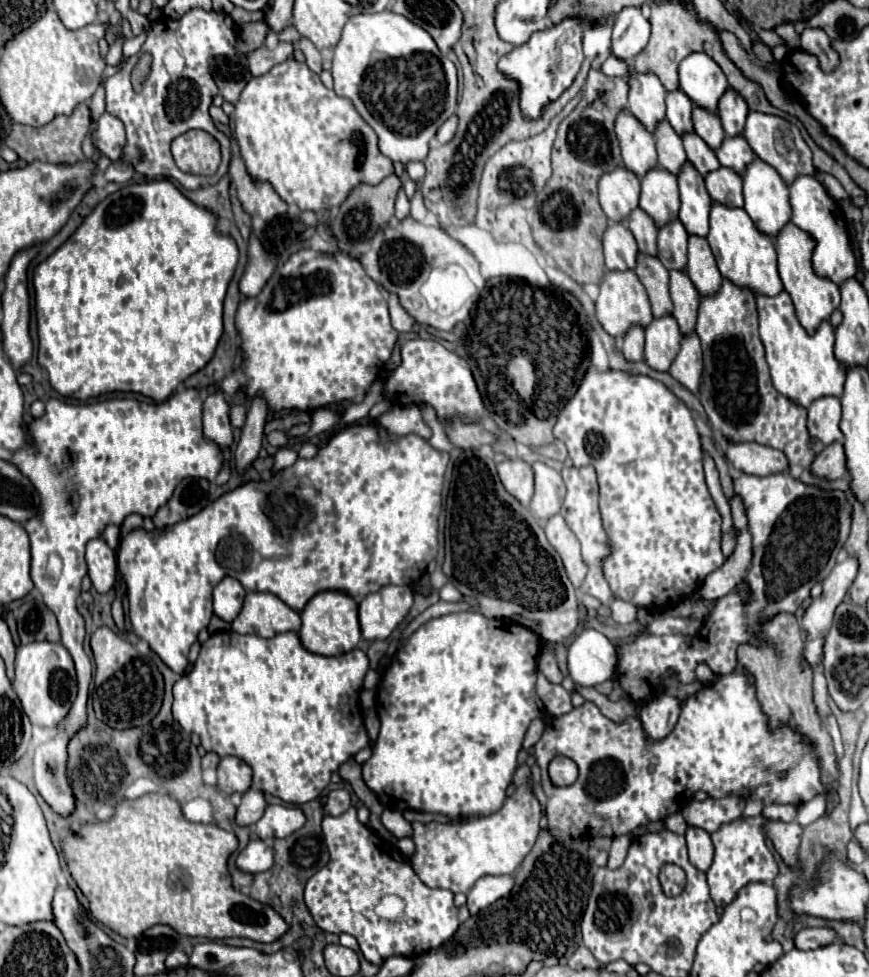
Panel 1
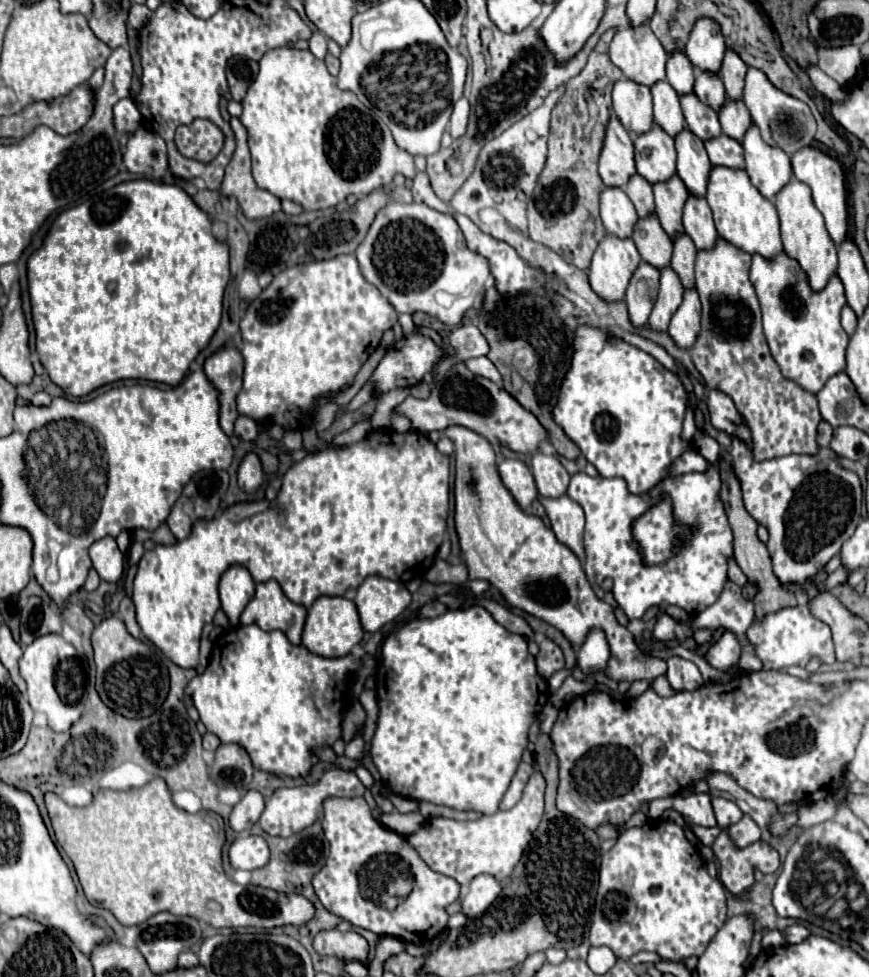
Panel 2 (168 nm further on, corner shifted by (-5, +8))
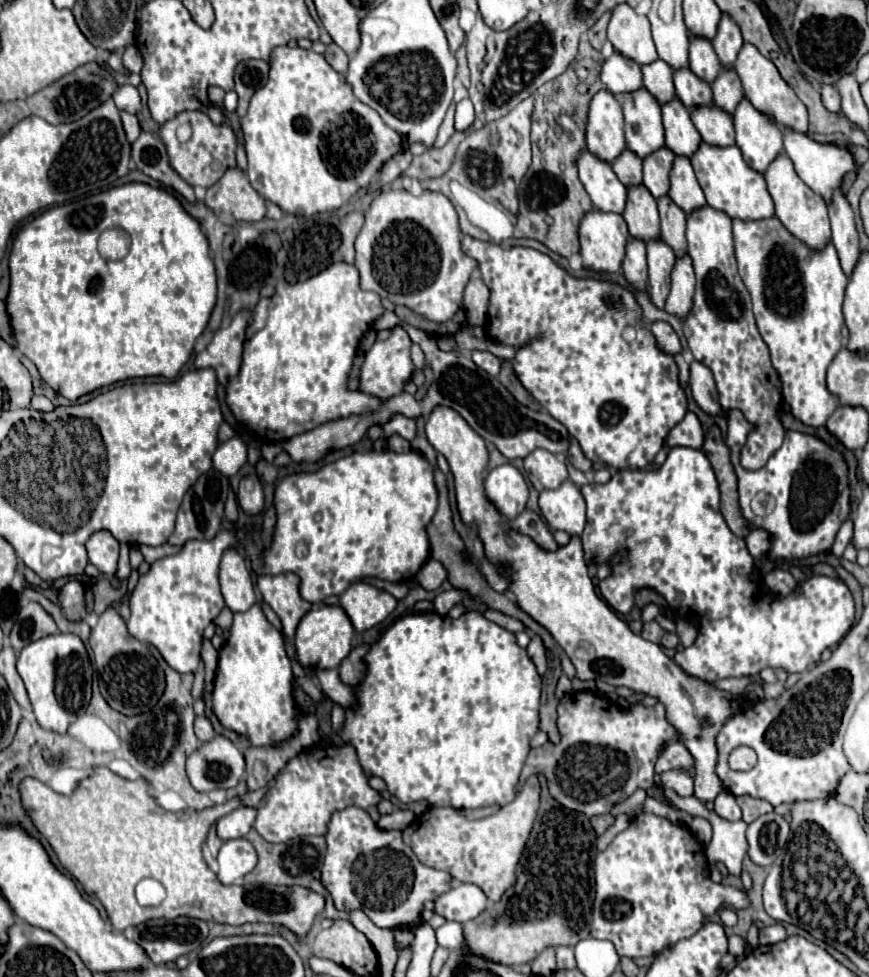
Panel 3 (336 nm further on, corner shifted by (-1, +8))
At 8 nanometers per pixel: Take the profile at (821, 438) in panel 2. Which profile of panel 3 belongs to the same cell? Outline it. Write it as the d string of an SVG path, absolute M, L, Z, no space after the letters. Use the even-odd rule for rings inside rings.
M770 216L768 220L748 220L748 222L732 220L732 234L738 272L744 286L750 292L756 324L764 342L770 348L772 366L780 374L784 400L790 404L792 416L802 424L812 428L824 426L832 412L838 408L836 396L832 396L832 392L828 392L826 388L826 370L844 344L840 330L844 326L842 302L848 278L840 268L836 248L832 242L828 242L822 250L808 248L800 238L792 236L792 232L788 232L784 224L776 220L776 216Z

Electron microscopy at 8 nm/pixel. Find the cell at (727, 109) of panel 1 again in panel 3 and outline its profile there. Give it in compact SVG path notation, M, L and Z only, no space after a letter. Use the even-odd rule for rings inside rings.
M724 12L720 22L718 22L718 32L712 38L712 46L714 46L722 66L732 68L732 64L734 64L740 48L742 48L742 44L744 44L744 40L742 40L740 26L732 20L732 16L728 16Z

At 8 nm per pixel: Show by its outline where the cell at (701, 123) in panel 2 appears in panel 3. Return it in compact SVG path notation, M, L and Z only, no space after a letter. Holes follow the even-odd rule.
M678 68L674 72L674 88L676 88L678 98L688 108L712 104L712 88L710 88L710 84L700 80L690 68Z

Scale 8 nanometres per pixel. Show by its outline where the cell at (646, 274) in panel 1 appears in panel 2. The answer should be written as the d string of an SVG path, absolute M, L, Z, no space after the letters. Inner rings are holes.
M654 214L644 220L638 220L632 240L646 264L652 264L658 270L664 270L670 266L672 240L666 236L666 232L662 230Z

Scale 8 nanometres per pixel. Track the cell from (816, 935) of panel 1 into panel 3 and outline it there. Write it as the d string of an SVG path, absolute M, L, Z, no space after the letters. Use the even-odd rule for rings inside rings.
M774 924L774 926L764 926L760 930L760 936L758 936L758 942L760 944L778 944L786 938L786 930L782 924Z

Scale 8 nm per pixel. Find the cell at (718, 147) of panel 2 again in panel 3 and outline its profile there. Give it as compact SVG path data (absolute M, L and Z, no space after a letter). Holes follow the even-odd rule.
M712 104L712 106L696 106L690 110L690 114L704 142L716 146L734 144L734 126L732 126L732 116L728 112Z

